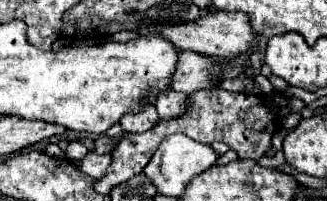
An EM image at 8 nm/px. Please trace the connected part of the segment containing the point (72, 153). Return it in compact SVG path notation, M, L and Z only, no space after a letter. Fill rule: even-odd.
M71 141L71 143L67 145L67 151L65 151L65 157L67 157L67 159L71 159L71 161L81 161L85 155L87 155L87 149L85 149L83 143Z

